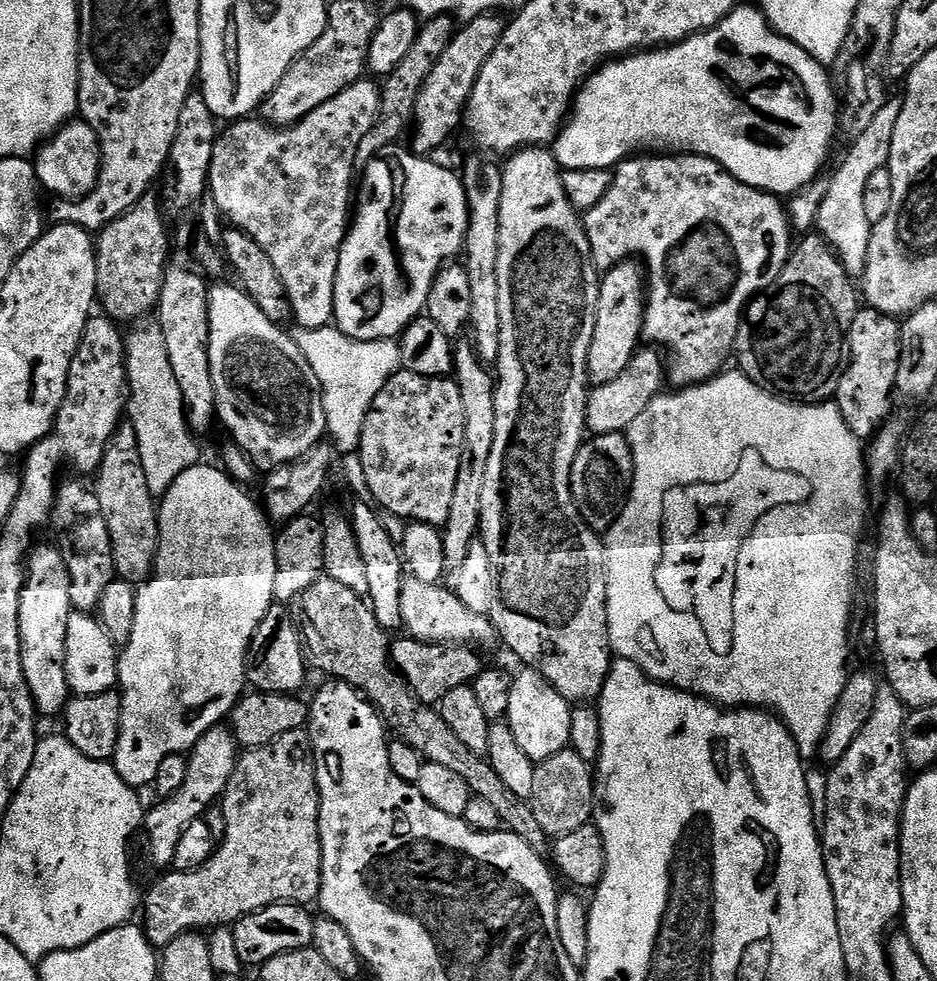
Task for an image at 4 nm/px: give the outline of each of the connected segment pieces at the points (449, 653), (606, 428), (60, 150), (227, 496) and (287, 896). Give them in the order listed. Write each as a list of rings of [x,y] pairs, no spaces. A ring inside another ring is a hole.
[[[393,639],[390,644],[390,660],[397,672],[408,683],[413,693],[424,705],[439,705],[450,690],[466,686],[477,680],[486,667],[486,661],[479,656],[475,647],[466,644],[427,644],[424,640]]]
[[[637,351],[630,366],[626,366],[626,370],[622,370],[622,374],[618,378],[614,378],[614,382],[595,385],[589,391],[586,406],[588,415],[586,428],[592,436],[614,434],[615,432],[627,433],[634,418],[638,418],[638,414],[642,414],[642,410],[646,410],[646,406],[650,406],[650,402],[655,396],[661,395],[663,388],[660,387],[665,387],[666,384],[665,361],[660,361],[659,354],[661,355],[661,353],[659,351],[644,351]]]
[[[83,118],[69,119],[63,127],[52,133],[42,144],[34,156],[36,178],[41,189],[53,192],[53,197],[62,200],[80,200],[96,185],[96,174],[100,171],[100,143],[94,134],[92,125]]]
[[[197,462],[192,465],[192,467],[186,469],[182,474],[178,474],[178,478],[174,483],[168,487],[167,492],[163,493],[162,499],[158,504],[158,523],[160,525],[160,545],[156,551],[156,562],[152,570],[151,576],[144,581],[143,584],[136,588],[136,613],[134,614],[134,630],[130,634],[130,642],[123,645],[122,651],[118,656],[118,688],[122,693],[120,697],[120,737],[118,738],[118,746],[116,747],[116,754],[114,757],[114,767],[117,774],[122,778],[122,782],[126,782],[137,790],[143,790],[144,787],[155,785],[156,775],[158,774],[158,766],[162,766],[162,762],[165,758],[170,758],[171,756],[178,756],[187,753],[194,745],[196,745],[201,738],[207,734],[211,728],[217,727],[221,723],[220,720],[229,715],[232,711],[232,707],[239,702],[241,696],[245,695],[246,692],[246,677],[248,674],[248,647],[252,645],[252,639],[254,634],[258,630],[258,626],[262,622],[262,618],[266,618],[266,614],[272,609],[274,603],[274,574],[276,573],[276,536],[274,535],[273,525],[270,523],[263,507],[259,503],[256,504],[247,496],[245,489],[241,485],[237,484],[236,481],[230,479],[228,473],[224,471],[223,467],[216,466],[216,468],[211,468],[208,464],[203,464],[203,462]]]
[[[307,731],[291,732],[282,734],[273,744],[267,744],[261,748],[247,749],[237,759],[236,773],[228,779],[228,785],[222,797],[222,807],[226,816],[226,838],[219,841],[218,847],[213,852],[212,857],[200,868],[195,868],[189,872],[178,872],[168,870],[163,873],[164,876],[148,892],[148,897],[142,900],[142,916],[144,912],[144,922],[142,928],[147,933],[149,943],[156,950],[162,950],[174,942],[174,938],[184,935],[186,932],[196,932],[197,930],[211,930],[214,928],[223,928],[231,926],[237,920],[241,920],[246,914],[262,910],[266,906],[275,904],[299,904],[308,906],[319,901],[320,887],[322,886],[322,842],[320,841],[320,791],[316,785],[316,754],[312,750],[312,738]]]

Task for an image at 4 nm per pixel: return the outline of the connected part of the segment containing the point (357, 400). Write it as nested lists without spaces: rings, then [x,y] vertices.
[[[296,326],[293,329],[290,332],[292,341],[298,350],[302,350],[306,362],[310,362],[310,370],[314,370],[320,383],[328,423],[327,435],[337,453],[355,453],[360,447],[364,414],[370,410],[374,398],[378,398],[378,390],[382,390],[384,383],[401,371],[400,345],[396,340],[351,340],[335,326]]]

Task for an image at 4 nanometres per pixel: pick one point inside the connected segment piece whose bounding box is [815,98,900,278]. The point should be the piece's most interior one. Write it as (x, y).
(842, 220)

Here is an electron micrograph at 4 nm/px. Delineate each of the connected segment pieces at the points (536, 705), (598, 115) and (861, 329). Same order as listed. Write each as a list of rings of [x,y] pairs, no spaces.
[[[528,666],[524,672],[516,672],[512,678],[510,710],[506,723],[510,730],[514,730],[514,739],[522,751],[534,762],[550,758],[571,745],[570,724],[572,722],[573,705],[558,690],[554,690],[552,683],[535,668]]]
[[[741,3],[734,9],[733,12],[731,12],[731,14],[729,14],[729,16],[722,18],[722,22],[720,24],[716,24],[712,28],[708,29],[707,32],[697,32],[694,36],[687,36],[685,40],[681,40],[678,44],[669,44],[667,46],[661,46],[651,50],[641,50],[635,54],[625,55],[623,58],[613,58],[607,62],[601,63],[600,67],[597,68],[596,71],[580,85],[580,91],[576,93],[576,99],[572,101],[570,115],[567,117],[566,123],[563,127],[561,127],[559,136],[556,137],[554,143],[551,145],[550,151],[552,155],[556,157],[556,161],[560,163],[561,169],[586,170],[587,168],[607,168],[612,170],[615,169],[616,165],[619,164],[621,160],[627,160],[633,154],[640,154],[645,150],[664,149],[671,150],[676,154],[685,152],[688,154],[704,156],[707,160],[713,160],[714,162],[721,164],[721,166],[724,167],[724,169],[727,170],[731,176],[739,182],[739,184],[745,184],[751,188],[760,188],[763,192],[770,192],[774,196],[788,198],[797,192],[803,192],[807,184],[811,184],[813,180],[817,179],[817,177],[823,173],[820,171],[823,170],[824,163],[827,162],[828,155],[832,152],[832,143],[836,140],[836,132],[838,133],[838,96],[834,91],[834,81],[830,75],[829,69],[825,67],[825,65],[817,62],[810,54],[806,54],[806,50],[802,50],[802,46],[798,46],[792,40],[787,40],[781,32],[776,31],[776,29],[768,23],[767,18],[765,18],[763,12],[761,12],[759,8],[753,6],[751,3],[748,4]]]
[[[861,307],[850,326],[848,345],[848,365],[842,374],[842,382],[838,382],[834,403],[857,440],[868,442],[889,423],[891,417],[888,415],[892,412],[900,361],[900,324],[897,317],[888,316],[877,308]]]

